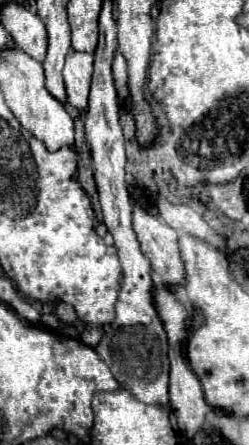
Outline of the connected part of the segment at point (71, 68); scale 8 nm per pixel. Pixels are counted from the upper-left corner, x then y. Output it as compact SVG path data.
M69 51L63 67L63 81L67 83L67 103L85 109L89 101L89 79L93 73L93 55Z

